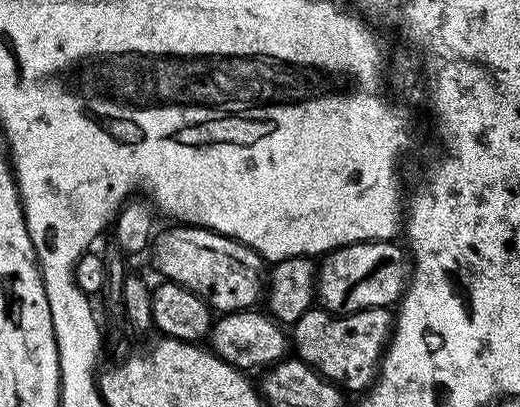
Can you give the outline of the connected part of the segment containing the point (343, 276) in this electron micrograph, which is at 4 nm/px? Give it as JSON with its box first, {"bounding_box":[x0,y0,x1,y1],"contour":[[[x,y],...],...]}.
{"bounding_box":[316,241,413,315],"contour":[[[359,241],[333,249],[318,265],[316,291],[319,304],[337,315],[395,306],[412,278],[413,264],[409,254],[401,246],[400,249],[392,241]]]}

